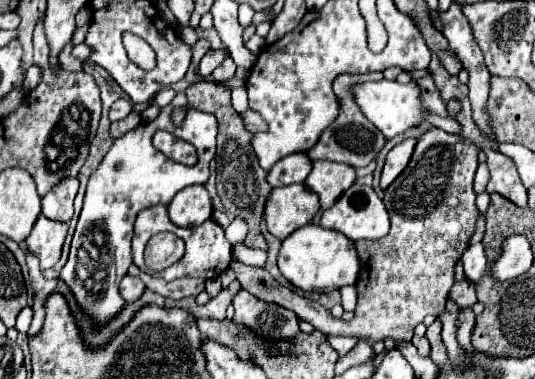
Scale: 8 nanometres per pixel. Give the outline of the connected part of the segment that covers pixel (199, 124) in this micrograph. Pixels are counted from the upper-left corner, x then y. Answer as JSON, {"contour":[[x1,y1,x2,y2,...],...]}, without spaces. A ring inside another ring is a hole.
{"contour":[[177,92,173,102,161,108,153,122,143,122,129,134,113,140,113,146,103,156,101,164,89,176,83,210,73,234,69,260,61,270,61,280,69,284,79,306,93,314,93,322,107,322,125,304,119,294,119,282,131,264,131,236,137,214,157,204,167,206,181,188,207,184,209,180,209,162,213,160,217,148,217,120,211,114,191,108,185,122,181,126,173,126,167,110,177,106,187,106,183,92],[157,130,167,130,177,138,189,140,197,148,199,162,195,166,183,166,161,154,151,144,151,138]]}

